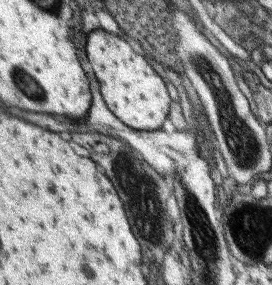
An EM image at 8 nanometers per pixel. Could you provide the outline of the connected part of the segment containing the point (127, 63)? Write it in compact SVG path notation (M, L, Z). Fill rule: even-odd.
M95 29L87 34L85 42L87 60L99 83L99 93L109 111L127 127L139 131L159 129L169 107L169 97L161 77L147 65L143 55L135 53L119 35Z

